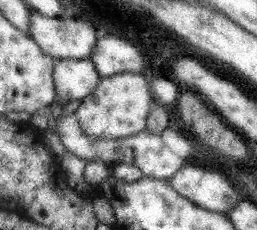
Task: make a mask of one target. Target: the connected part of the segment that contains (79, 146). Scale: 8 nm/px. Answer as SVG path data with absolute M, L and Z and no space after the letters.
M74 114L61 115L56 120L56 132L63 143L63 146L69 152L77 155L86 162L91 162L91 159L98 158L107 162L109 166L117 164L131 164L139 168L144 174L144 177L152 177L155 179L167 179L173 177L175 172L179 172L185 160L178 155L175 155L161 139L161 134L149 134L144 130L133 136L121 138L120 140L110 140L109 138L89 138L79 126L79 121Z

